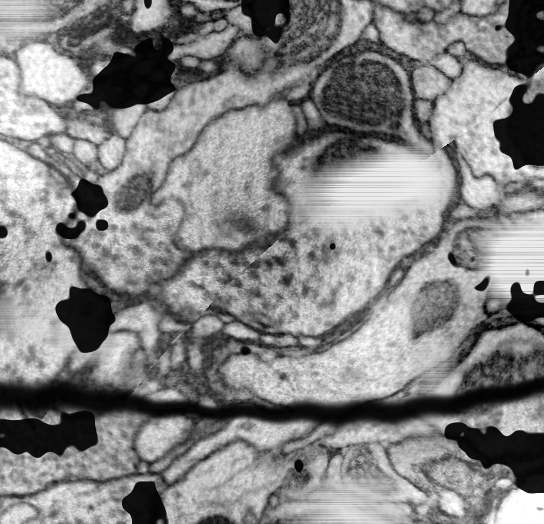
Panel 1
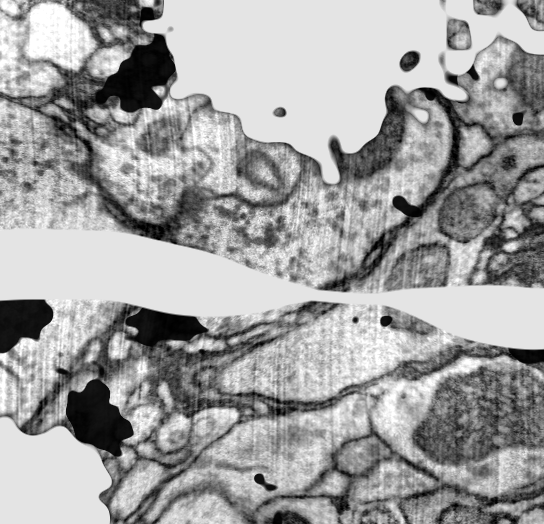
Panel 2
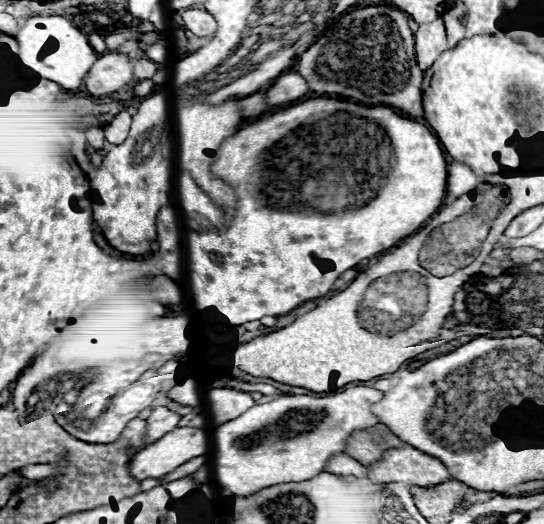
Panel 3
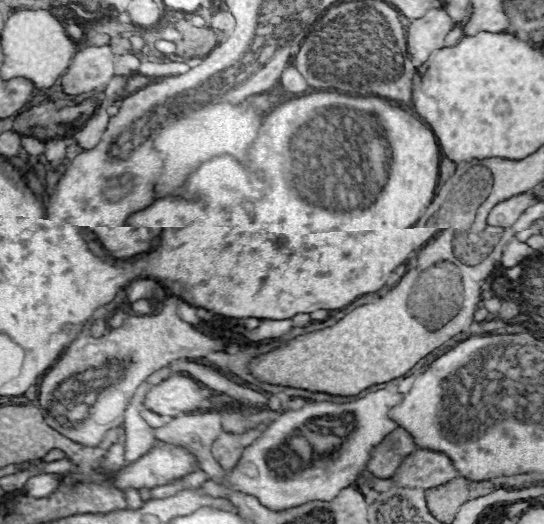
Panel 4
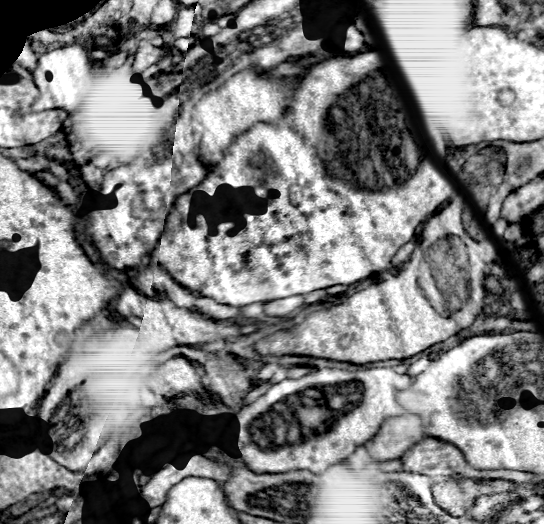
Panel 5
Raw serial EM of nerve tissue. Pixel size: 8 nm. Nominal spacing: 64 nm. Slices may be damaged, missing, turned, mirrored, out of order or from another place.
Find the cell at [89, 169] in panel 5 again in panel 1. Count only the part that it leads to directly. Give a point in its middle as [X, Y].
[85, 151]

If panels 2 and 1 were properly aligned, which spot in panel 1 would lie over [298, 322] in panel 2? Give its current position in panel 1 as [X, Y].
[320, 350]

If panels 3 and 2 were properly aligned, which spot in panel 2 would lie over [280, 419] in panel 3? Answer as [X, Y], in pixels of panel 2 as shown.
[272, 433]

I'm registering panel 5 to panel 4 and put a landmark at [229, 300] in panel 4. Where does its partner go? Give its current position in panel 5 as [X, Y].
[234, 288]

